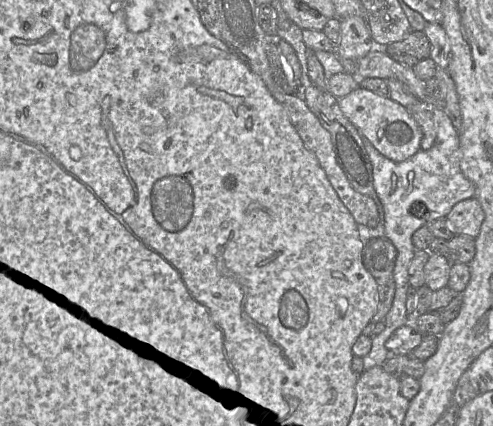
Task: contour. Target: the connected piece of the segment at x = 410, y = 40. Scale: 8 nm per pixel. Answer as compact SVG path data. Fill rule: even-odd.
M411 31L403 40L389 44L386 53L397 62L414 67L420 61L429 58L431 43L424 31Z

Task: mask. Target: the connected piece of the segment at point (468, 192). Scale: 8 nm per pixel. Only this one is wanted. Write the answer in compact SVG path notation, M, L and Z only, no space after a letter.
M432 107L432 113L436 125L436 139L433 146L428 150L420 149L416 154L405 161L394 162L384 157L369 140L364 138L364 146L373 167L374 188L384 210L385 233L397 249L397 257L393 270L395 295L392 307L385 317L384 330L373 336L372 346L369 353L362 357L364 361L364 370L368 370L375 366L382 366L390 355L397 355L389 353L386 347L386 341L397 328L408 322L406 299L409 288L408 267L415 252L415 248L412 243L413 233L418 228L427 225L431 220L446 217L452 207L459 201L475 197L475 185L463 174L460 167L461 148L457 130L442 107Z

